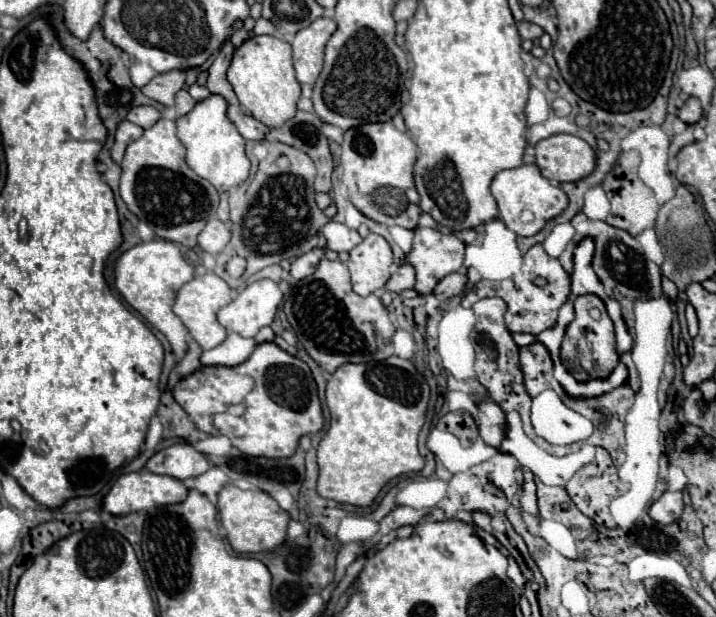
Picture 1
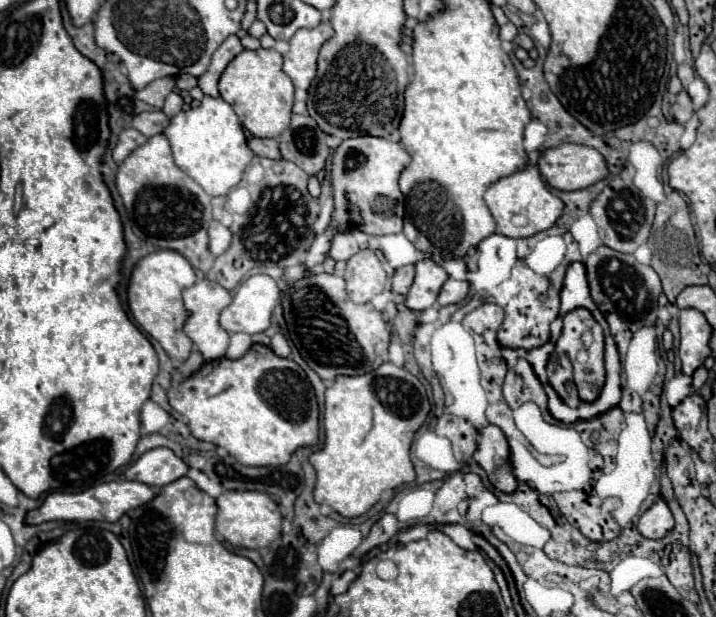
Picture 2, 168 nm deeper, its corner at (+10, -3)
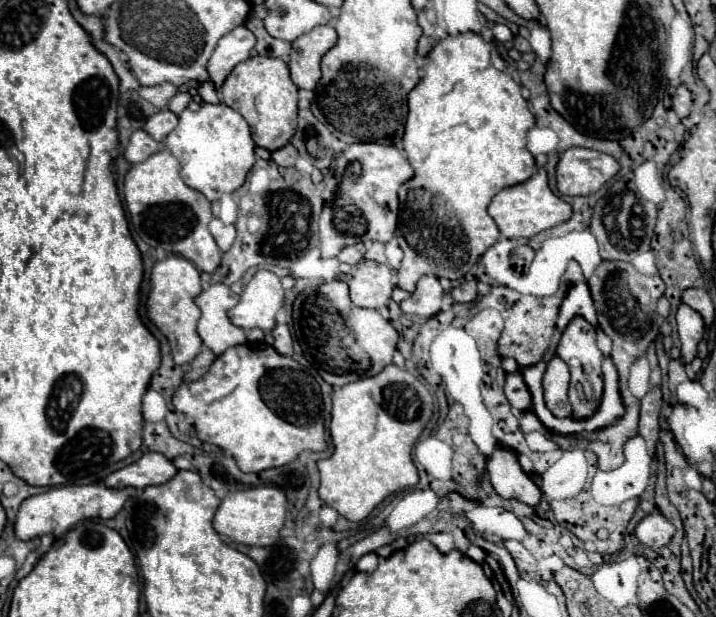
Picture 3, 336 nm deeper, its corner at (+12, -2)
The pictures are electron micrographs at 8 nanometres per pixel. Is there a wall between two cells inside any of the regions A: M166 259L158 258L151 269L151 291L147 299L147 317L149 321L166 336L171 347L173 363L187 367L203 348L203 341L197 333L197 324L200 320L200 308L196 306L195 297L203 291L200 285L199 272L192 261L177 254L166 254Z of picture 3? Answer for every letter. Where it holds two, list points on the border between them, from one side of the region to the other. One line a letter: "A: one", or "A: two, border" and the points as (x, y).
A: one

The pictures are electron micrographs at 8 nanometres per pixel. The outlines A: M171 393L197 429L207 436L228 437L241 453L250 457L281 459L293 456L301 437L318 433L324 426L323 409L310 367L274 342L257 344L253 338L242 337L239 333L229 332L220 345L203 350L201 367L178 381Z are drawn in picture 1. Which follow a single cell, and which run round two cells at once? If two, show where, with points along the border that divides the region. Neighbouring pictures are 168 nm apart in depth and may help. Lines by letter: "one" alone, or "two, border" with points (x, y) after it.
A: two, border (257, 344), (242, 362), (233, 366), (224, 366), (222, 364), (201, 366)

